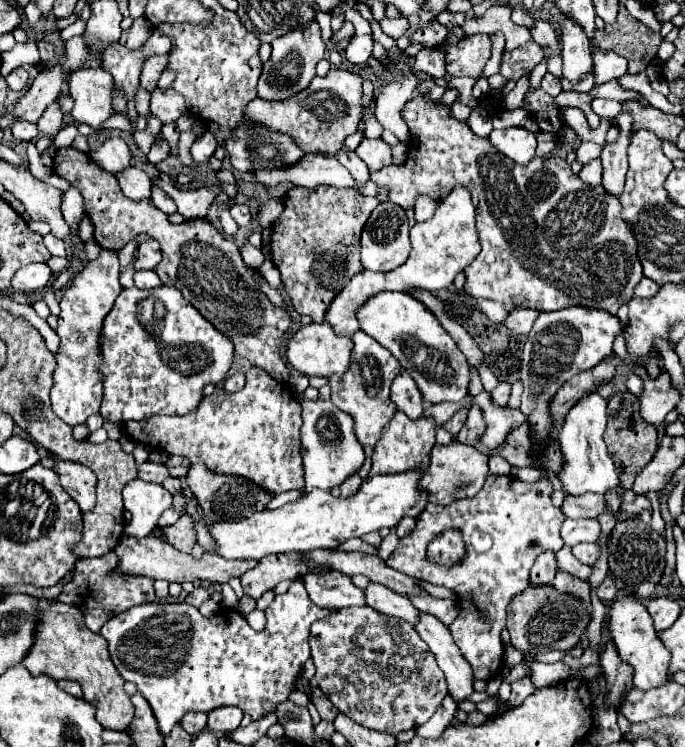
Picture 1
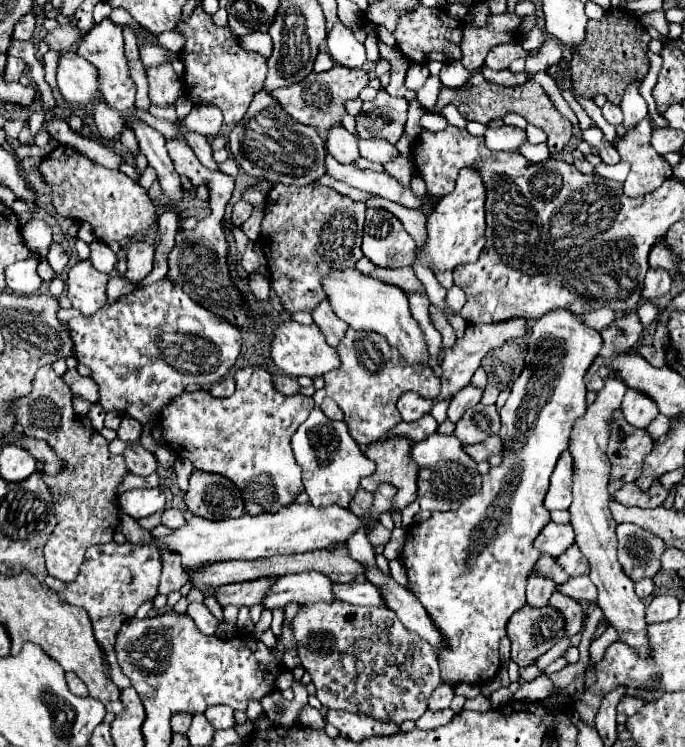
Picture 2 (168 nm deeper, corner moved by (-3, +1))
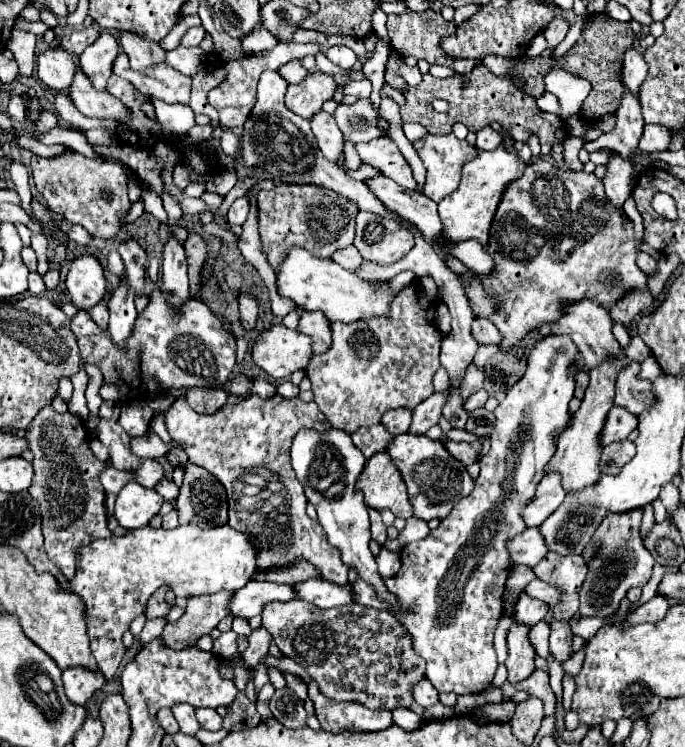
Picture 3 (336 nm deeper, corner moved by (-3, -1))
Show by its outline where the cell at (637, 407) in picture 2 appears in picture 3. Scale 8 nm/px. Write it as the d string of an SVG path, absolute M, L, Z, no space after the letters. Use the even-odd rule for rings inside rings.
M619 406L611 408L607 416L607 424L603 424L603 448L607 444L625 440L633 430L635 430L635 416Z

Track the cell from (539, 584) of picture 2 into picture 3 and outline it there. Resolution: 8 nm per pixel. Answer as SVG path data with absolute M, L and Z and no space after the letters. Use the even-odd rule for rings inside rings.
M521 594L515 606L515 614L513 620L517 624L527 624L527 626L535 626L539 620L543 620L547 616L547 604L539 602L535 598L529 598L527 594Z

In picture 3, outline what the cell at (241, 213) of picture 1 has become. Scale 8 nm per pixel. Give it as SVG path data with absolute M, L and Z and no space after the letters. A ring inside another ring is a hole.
M237 198L229 208L227 220L229 220L229 224L243 224L247 220L247 214L249 214L249 200Z

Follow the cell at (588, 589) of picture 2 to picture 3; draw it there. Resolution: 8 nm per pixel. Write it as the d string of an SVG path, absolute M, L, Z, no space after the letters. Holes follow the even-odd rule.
M531 580L531 584L527 584L527 588L523 590L527 596L531 598L537 598L537 600L543 600L547 604L557 604L561 592L553 586L549 586L547 582L541 582L541 580Z

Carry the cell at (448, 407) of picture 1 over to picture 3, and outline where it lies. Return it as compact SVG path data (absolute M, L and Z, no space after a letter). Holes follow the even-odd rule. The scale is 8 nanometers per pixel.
M375 424L371 428L359 428L357 432L351 434L353 444L363 452L365 458L371 458L373 454L381 452L389 442L391 442L391 434L383 428L383 424Z

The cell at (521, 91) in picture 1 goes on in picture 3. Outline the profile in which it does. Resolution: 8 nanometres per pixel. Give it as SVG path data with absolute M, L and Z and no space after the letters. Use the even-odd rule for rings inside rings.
M555 16L549 24L547 24L547 28L545 28L545 38L547 38L547 44L549 46L557 46L565 36L567 36L567 32L569 32L569 20L567 18L563 18L563 16Z

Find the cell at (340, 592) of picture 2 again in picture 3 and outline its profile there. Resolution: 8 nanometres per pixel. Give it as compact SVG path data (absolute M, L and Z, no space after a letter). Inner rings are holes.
M323 578L315 580L303 580L303 584L293 586L295 592L299 592L297 598L307 600L319 608L333 608L333 606L343 606L351 604L351 586L337 586L333 582L327 582Z

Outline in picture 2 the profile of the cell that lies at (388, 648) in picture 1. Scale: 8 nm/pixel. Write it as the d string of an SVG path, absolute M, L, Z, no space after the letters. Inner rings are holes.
M347 602L333 604L307 604L301 606L293 620L295 640L299 644L297 654L303 668L311 674L317 686L317 698L327 708L363 712L375 720L391 720L403 724L405 720L417 720L427 710L429 696L439 686L439 660L431 644L423 642L415 632L407 630L393 610L381 606L351 606Z

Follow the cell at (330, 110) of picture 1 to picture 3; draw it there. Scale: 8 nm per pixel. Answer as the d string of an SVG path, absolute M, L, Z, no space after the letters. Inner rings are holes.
M313 72L313 74L307 74L299 84L291 84L287 88L285 106L297 116L311 120L311 116L321 110L323 102L333 98L335 90L337 86L331 74Z

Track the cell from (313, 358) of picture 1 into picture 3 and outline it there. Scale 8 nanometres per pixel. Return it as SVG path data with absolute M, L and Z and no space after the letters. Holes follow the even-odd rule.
M273 324L257 336L251 356L269 378L285 380L295 370L307 368L313 356L311 338L297 330L289 330L283 324Z

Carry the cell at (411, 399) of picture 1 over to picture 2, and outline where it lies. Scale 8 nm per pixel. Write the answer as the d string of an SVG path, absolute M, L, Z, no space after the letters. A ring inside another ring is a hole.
M405 392L405 394L401 394L401 398L397 402L397 408L405 422L419 420L423 414L431 412L431 406L433 406L433 400L427 400L423 396L419 396L417 392Z

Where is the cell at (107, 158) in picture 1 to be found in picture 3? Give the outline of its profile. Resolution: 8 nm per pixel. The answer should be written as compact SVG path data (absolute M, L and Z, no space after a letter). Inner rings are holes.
M77 68L73 82L69 86L69 98L73 100L75 108L85 116L93 118L111 118L111 120L129 120L131 112L123 108L123 102L111 96L109 92L99 92Z

